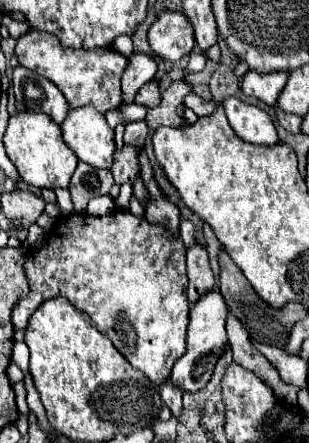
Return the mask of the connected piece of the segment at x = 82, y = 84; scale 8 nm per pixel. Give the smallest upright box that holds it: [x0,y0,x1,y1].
[16,29,128,113]

